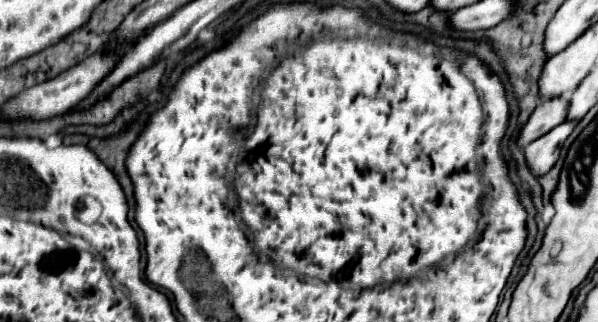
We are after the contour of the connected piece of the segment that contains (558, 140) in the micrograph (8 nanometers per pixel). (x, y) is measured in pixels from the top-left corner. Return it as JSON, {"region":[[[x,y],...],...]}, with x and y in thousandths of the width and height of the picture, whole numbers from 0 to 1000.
{"region":[[[946,373],[940,385],[933,385],[930,398],[923,398],[916,416],[903,422],[900,435],[886,441],[876,466],[883,516],[890,522],[890,534],[896,540],[913,540],[926,503],[936,491],[936,460],[943,447],[943,435],[960,410],[960,398],[967,391],[970,373]]]}

